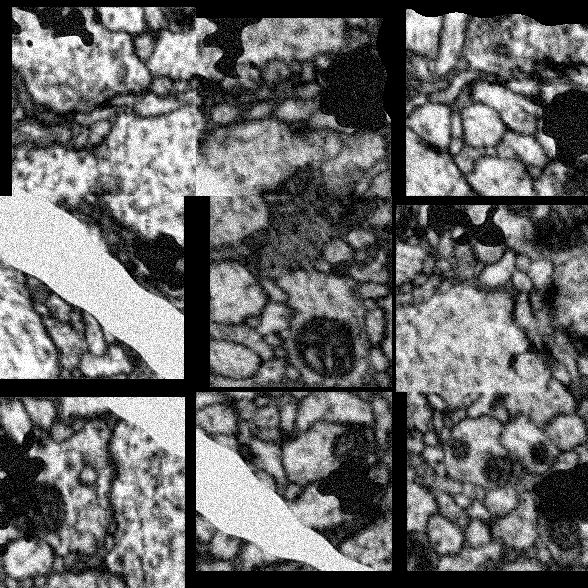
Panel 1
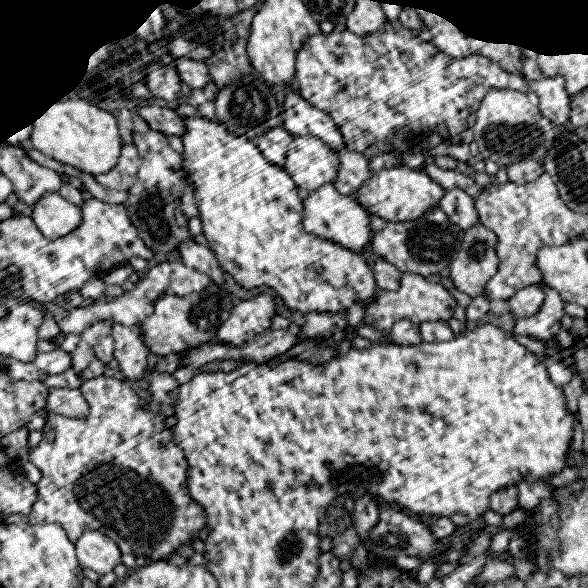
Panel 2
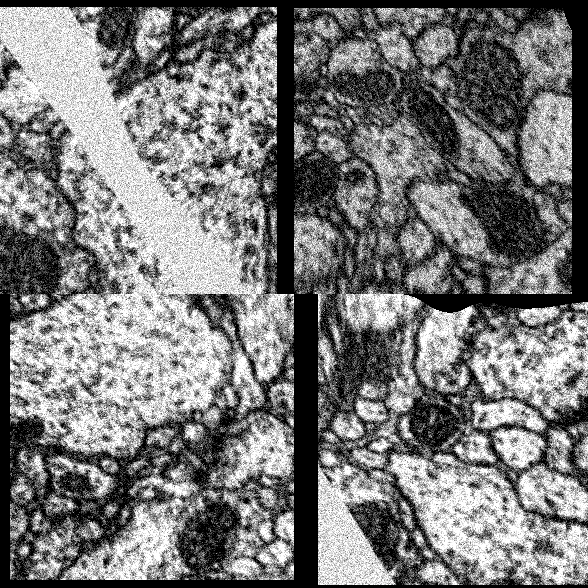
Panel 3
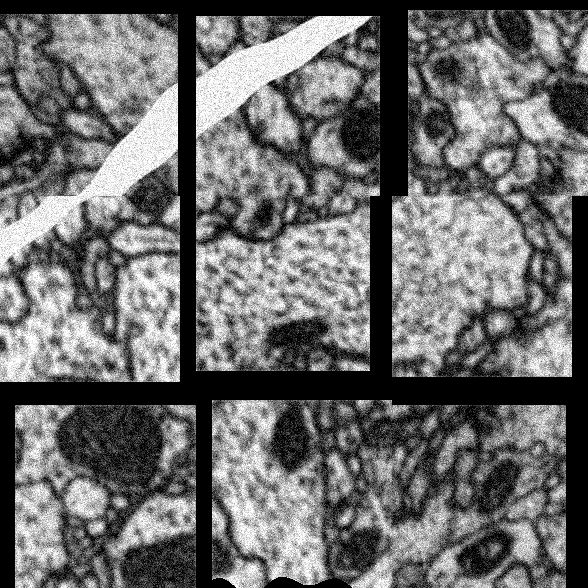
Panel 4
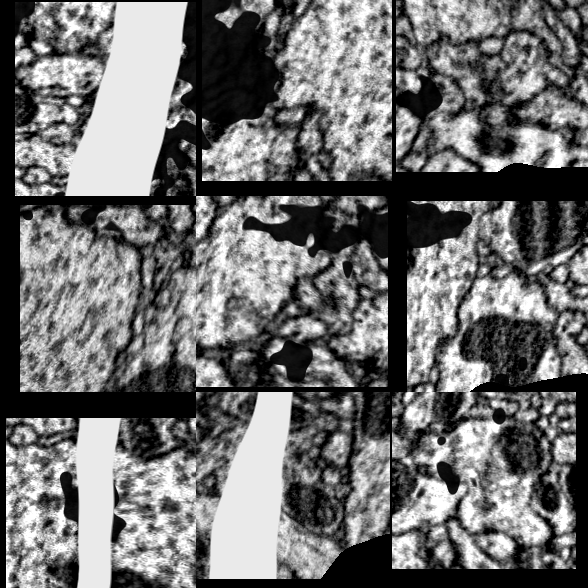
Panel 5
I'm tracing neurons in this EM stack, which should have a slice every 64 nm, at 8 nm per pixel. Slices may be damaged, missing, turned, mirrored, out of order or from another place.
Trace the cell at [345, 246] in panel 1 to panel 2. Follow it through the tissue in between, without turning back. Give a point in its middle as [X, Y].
[165, 83]

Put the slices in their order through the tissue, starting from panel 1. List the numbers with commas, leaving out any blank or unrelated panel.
1, 3, 2, 4, 5

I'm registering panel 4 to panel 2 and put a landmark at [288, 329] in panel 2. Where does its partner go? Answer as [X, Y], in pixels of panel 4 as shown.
[226, 215]

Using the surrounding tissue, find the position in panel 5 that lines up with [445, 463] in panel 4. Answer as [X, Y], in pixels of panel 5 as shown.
[546, 49]

